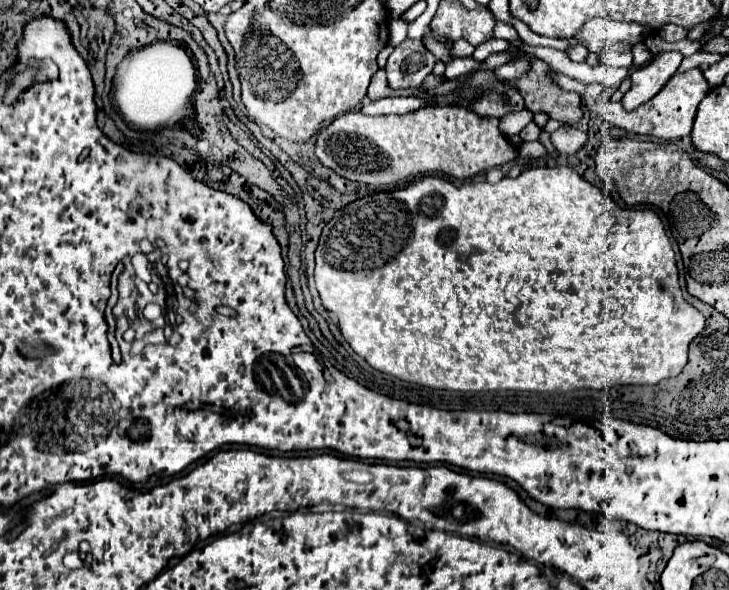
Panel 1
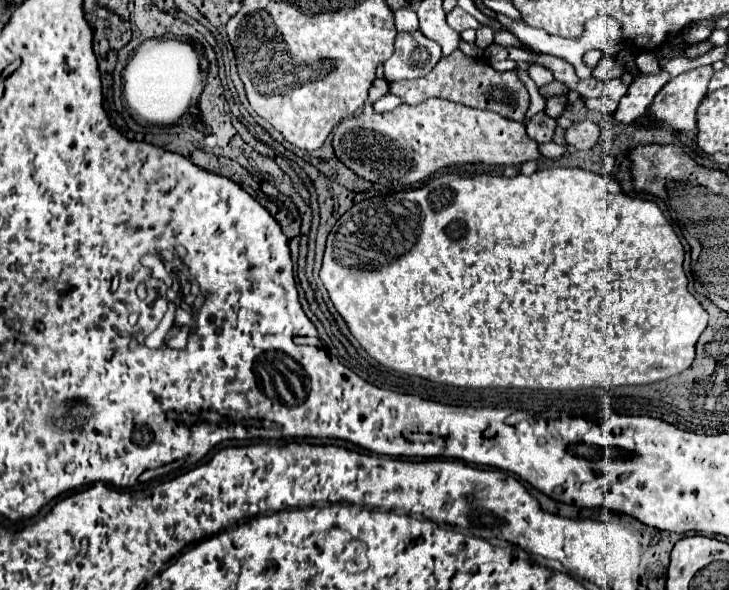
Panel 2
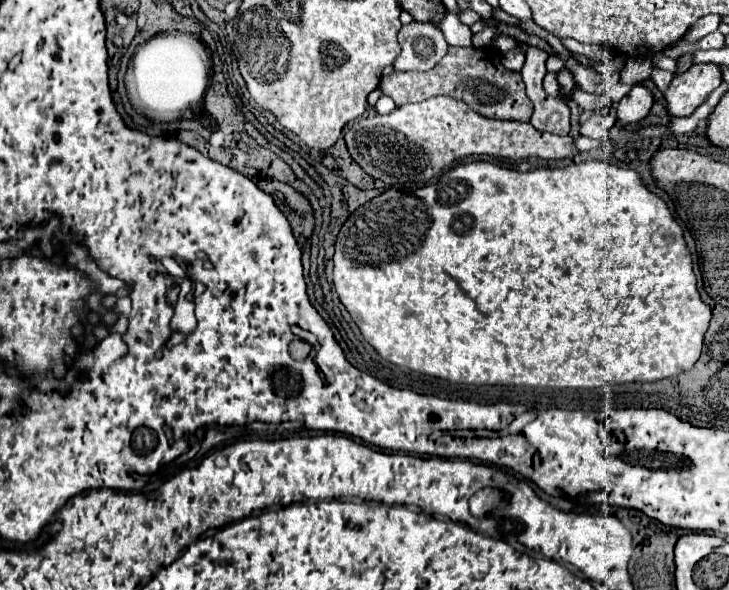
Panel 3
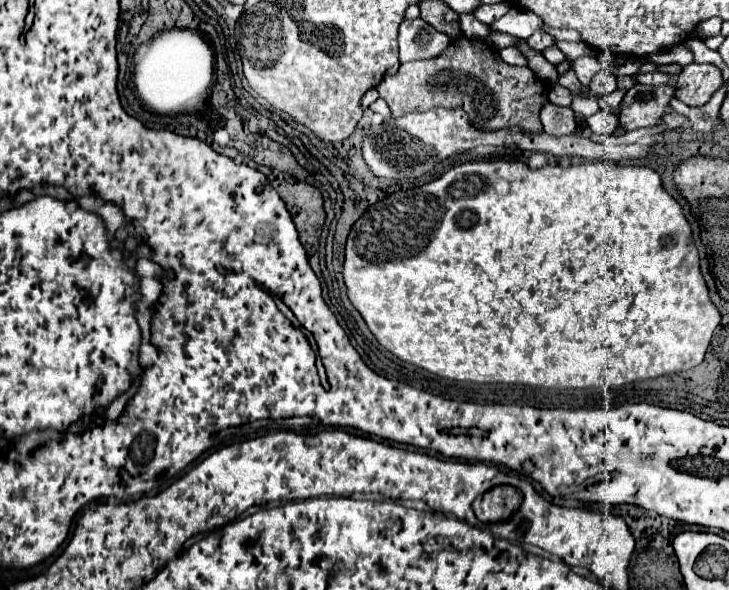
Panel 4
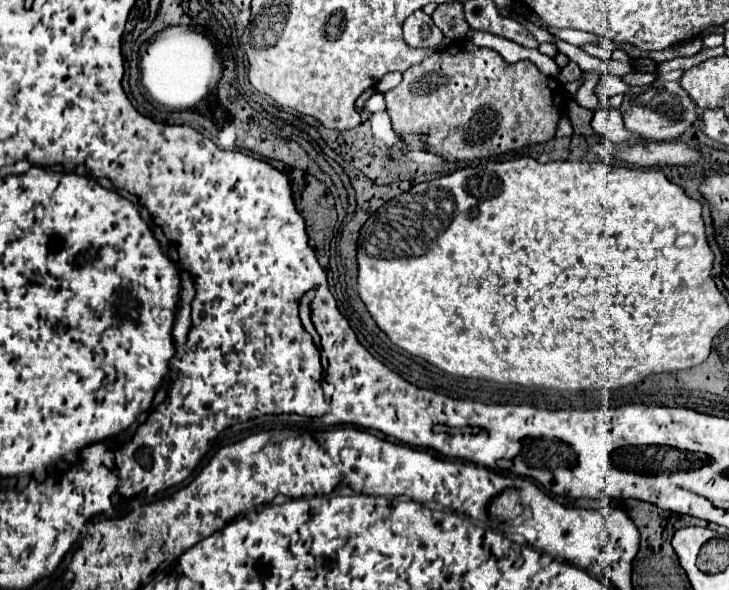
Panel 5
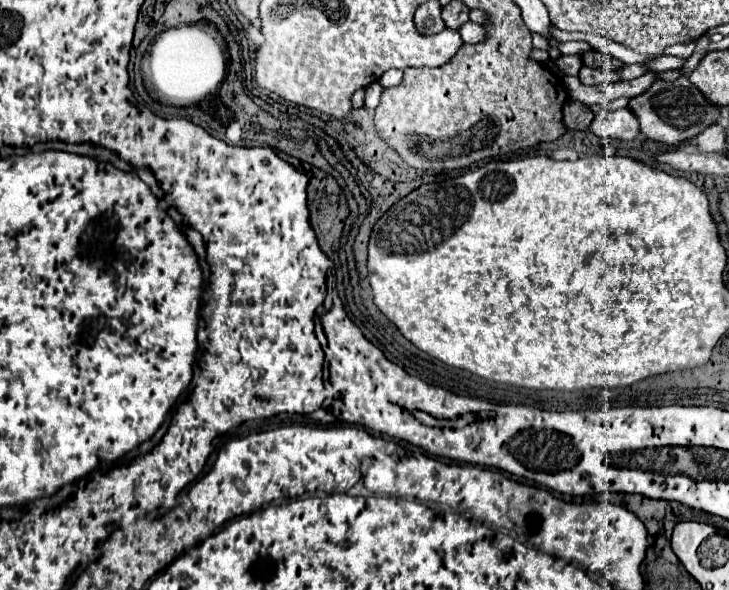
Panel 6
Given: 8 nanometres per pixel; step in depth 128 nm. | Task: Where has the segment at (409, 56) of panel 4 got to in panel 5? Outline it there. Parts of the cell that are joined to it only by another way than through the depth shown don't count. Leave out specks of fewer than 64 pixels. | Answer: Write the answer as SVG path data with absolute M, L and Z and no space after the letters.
M416 10L404 20L404 42L412 48L422 48L422 50L432 50L440 46L442 42L442 32L436 28L432 18L424 14L422 10Z

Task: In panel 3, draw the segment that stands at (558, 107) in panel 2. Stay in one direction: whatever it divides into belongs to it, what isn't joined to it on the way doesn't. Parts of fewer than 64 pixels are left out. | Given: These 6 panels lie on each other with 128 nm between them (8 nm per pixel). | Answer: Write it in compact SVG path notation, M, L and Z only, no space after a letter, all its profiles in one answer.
M562 68L562 70L558 72L558 82L560 82L562 96L564 96L566 100L570 100L570 96L572 96L572 90L576 88L576 84L574 84L574 80L572 80L572 74L570 74L566 68Z

